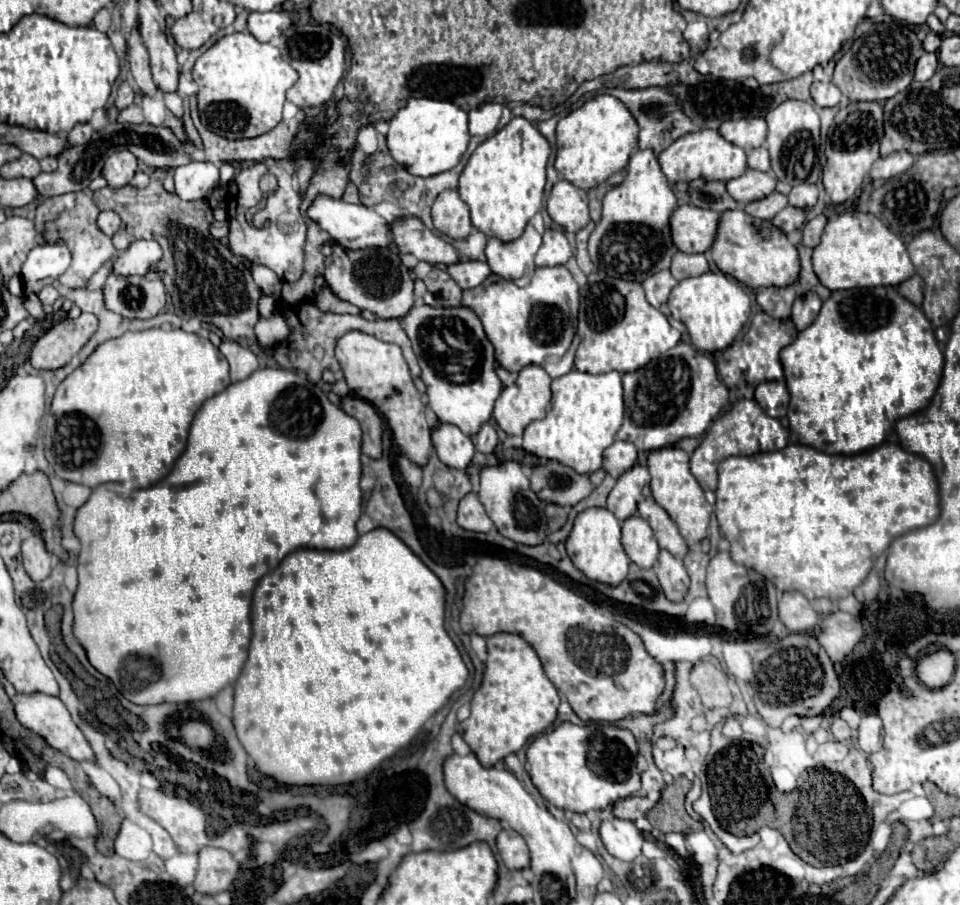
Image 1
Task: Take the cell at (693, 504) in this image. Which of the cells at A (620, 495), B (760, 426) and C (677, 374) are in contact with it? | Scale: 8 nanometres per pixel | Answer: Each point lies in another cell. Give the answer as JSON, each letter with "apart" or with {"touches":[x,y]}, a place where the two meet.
{"A":{"touches":[648,471]},"B":{"touches":[694,476]},"C":{"touches":[660,448]}}

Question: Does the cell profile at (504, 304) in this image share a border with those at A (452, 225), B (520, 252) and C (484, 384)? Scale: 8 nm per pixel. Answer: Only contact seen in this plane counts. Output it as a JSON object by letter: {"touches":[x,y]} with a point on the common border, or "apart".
{"A":"apart","B":{"touches":[504,278]},"C":{"touches":[484,330]}}

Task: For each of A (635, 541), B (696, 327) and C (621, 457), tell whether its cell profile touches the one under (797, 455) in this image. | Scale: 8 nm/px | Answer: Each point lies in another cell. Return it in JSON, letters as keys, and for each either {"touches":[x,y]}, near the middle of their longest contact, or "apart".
{"A":"apart","B":"apart","C":"apart"}

